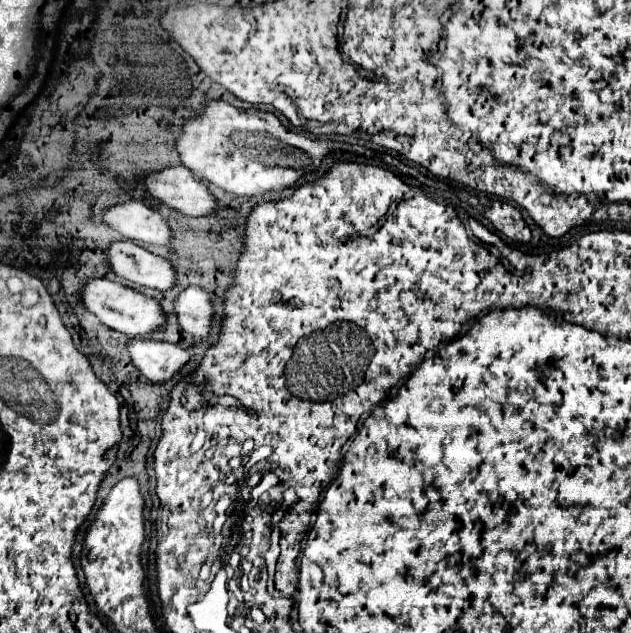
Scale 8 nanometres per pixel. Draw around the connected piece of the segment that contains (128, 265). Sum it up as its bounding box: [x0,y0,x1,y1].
[108,242,176,290]

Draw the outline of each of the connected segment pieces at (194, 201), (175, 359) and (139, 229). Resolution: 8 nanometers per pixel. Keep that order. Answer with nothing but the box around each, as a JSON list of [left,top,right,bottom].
[[146,166,218,216],[128,338,190,382],[104,200,170,246]]

